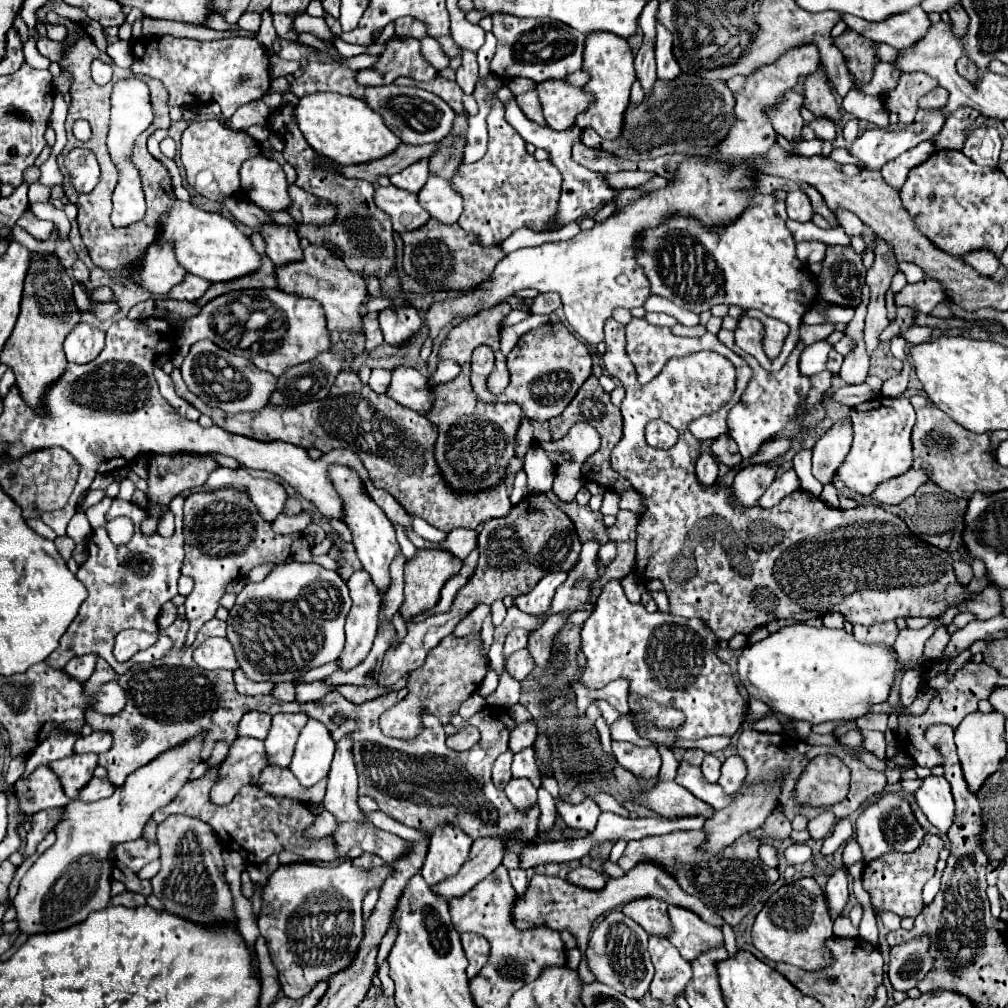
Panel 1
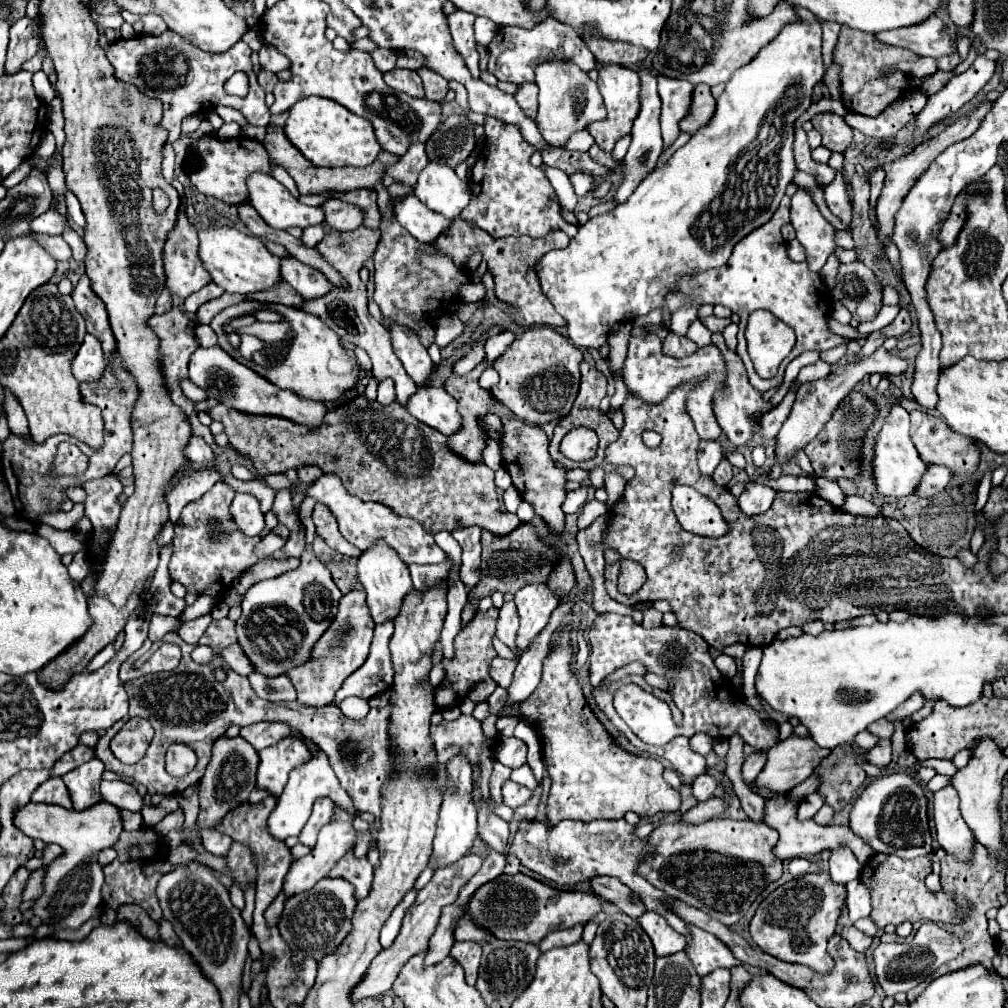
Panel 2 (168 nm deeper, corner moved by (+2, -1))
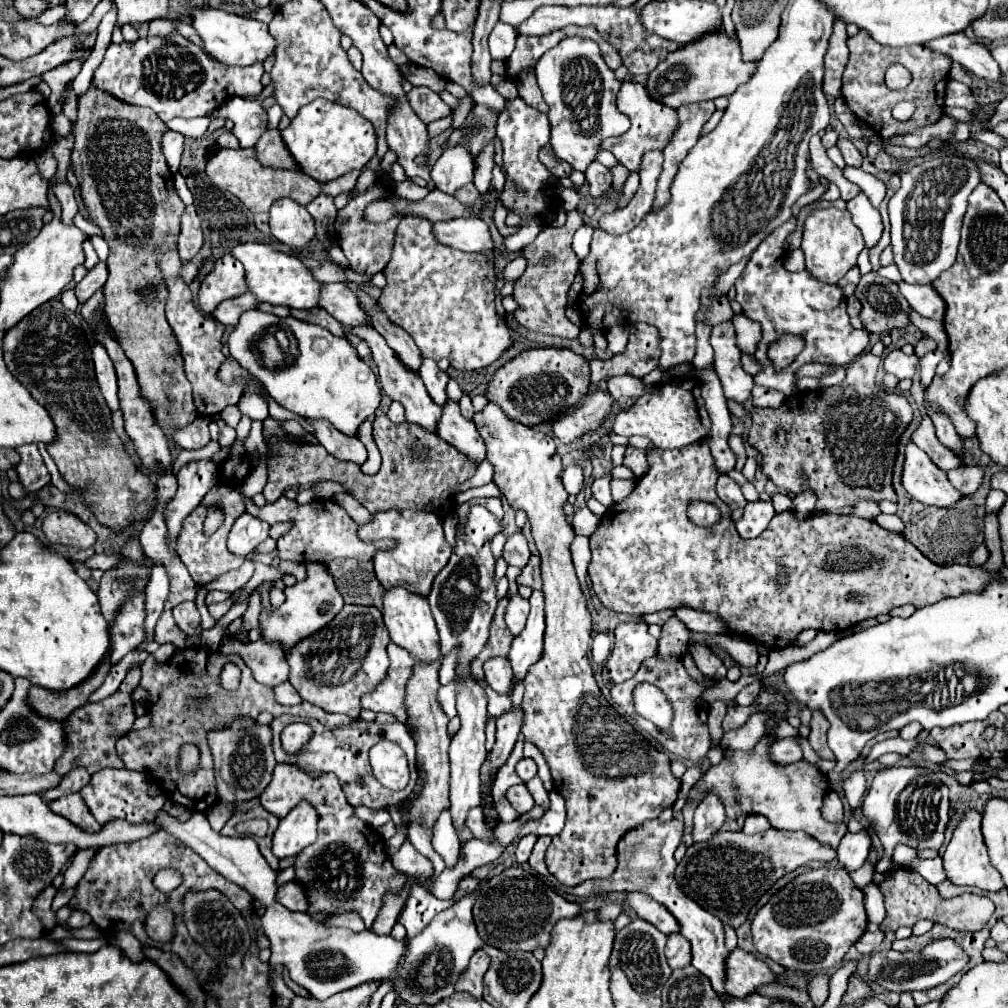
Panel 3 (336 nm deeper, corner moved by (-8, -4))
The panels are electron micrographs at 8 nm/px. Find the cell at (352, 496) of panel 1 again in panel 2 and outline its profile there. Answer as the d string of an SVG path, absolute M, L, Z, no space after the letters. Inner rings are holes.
M382 540L374 548L366 550L360 556L360 560L358 560L358 576L360 576L360 582L362 582L364 590L366 590L366 594L368 594L368 608L370 608L370 614L372 614L376 624L394 620L398 616L400 608L402 608L404 598L414 590L410 574L408 574L408 566Z

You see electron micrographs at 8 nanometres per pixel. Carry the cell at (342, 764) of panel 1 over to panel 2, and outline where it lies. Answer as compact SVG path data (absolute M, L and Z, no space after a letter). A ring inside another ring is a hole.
M340 808L334 810L334 820L332 820L332 824L328 824L328 826L324 826L324 828L320 830L316 848L314 848L308 856L298 858L298 860L290 866L290 872L286 874L286 880L284 880L284 894L286 894L286 898L290 898L290 896L294 896L294 894L300 894L300 892L308 892L310 888L314 888L314 884L316 884L318 880L322 880L322 878L330 872L330 868L332 868L350 848L354 848L354 844L356 844L356 830L354 830L354 826L352 826L352 820L354 820L352 814L342 812Z

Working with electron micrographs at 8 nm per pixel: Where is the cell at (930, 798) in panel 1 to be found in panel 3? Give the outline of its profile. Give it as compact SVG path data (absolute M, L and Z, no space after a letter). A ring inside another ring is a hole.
M972 807L964 809L964 813L960 815L960 821L952 833L952 839L942 855L944 859L944 869L948 873L948 879L956 885L974 885L978 889L984 891L1000 891L1004 887L1000 873L992 867L984 841L982 841L982 833L980 833L980 813Z

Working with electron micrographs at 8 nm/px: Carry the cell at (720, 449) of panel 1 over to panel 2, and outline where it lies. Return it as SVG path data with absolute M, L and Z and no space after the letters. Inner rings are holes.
M726 460L720 462L718 468L716 468L714 474L712 474L712 480L714 480L714 484L726 488L726 486L732 482L732 464L726 462Z

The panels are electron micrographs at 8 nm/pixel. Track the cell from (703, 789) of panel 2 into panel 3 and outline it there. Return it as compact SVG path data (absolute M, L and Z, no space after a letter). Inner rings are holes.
M706 793L694 811L694 841L710 839L724 823L724 803L716 793Z

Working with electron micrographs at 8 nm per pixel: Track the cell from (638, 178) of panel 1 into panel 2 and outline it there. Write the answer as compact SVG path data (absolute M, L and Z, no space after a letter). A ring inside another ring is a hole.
M582 172L570 174L570 182L574 186L576 196L584 196L584 194L588 194L594 188L594 178L588 176L588 174L582 174Z

